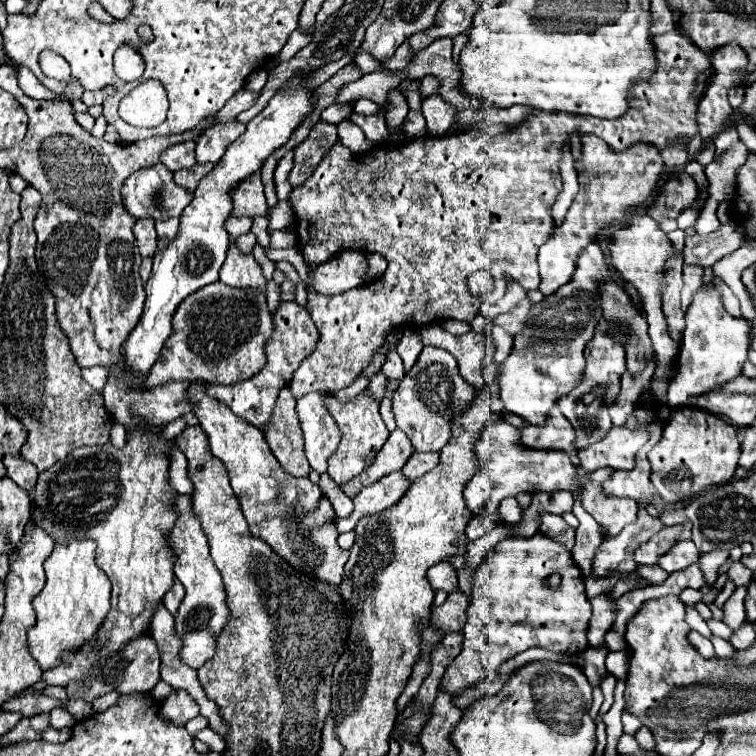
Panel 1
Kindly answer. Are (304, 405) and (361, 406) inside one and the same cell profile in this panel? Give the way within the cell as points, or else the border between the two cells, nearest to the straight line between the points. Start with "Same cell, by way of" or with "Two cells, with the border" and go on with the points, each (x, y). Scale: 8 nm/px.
Two cells, with the border (324, 395), (322, 403), (324, 403), (326, 411), (328, 411), (330, 417), (333, 417), (334, 423), (337, 423), (338, 429), (341, 431), (341, 434)

